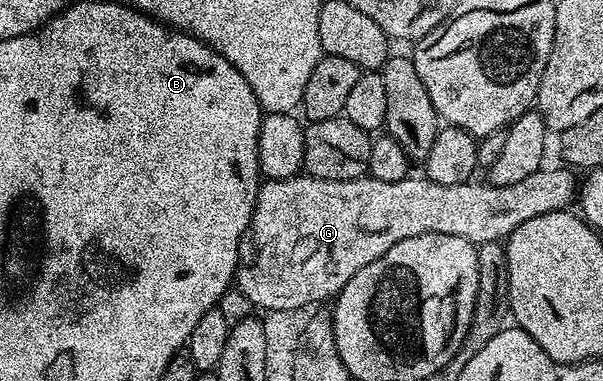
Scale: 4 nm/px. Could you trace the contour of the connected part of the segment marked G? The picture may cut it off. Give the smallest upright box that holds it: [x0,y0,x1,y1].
[236,166,575,312]

